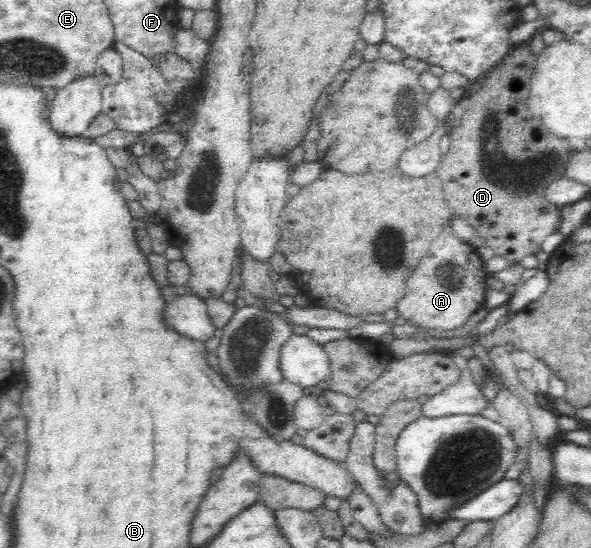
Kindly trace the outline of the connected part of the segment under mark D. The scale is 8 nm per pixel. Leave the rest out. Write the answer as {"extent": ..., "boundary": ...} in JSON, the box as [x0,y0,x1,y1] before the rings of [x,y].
{"extent":[435,44,573,264],"boundary":[[[521,44],[479,80],[479,88],[473,90],[473,105],[460,118],[459,125],[448,132],[448,152],[442,155],[435,172],[441,181],[443,200],[451,218],[465,219],[483,239],[481,245],[489,247],[494,255],[502,256],[512,264],[534,254],[546,236],[558,232],[561,210],[544,197],[544,190],[553,181],[565,177],[569,152],[573,152],[566,139],[549,132],[529,111],[530,80],[536,61],[530,45]]]}

